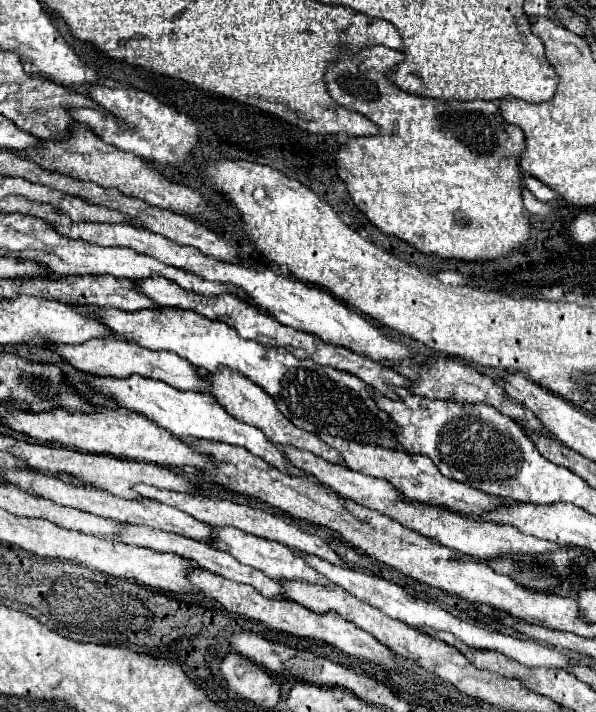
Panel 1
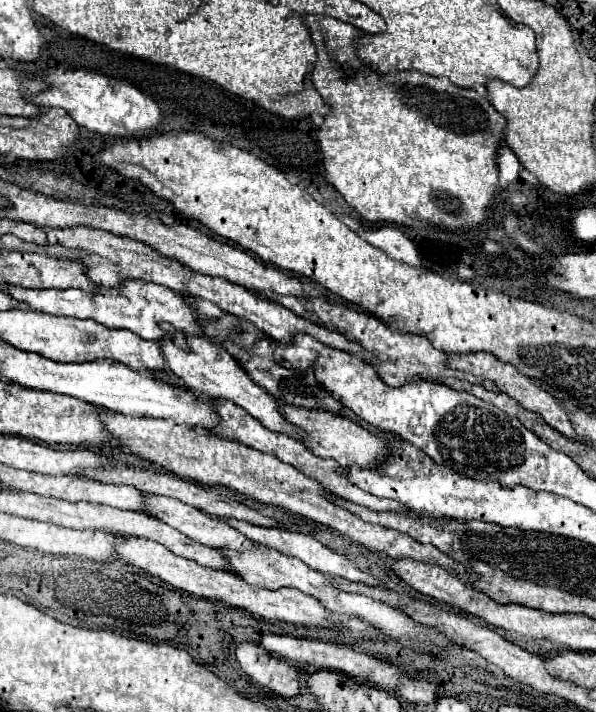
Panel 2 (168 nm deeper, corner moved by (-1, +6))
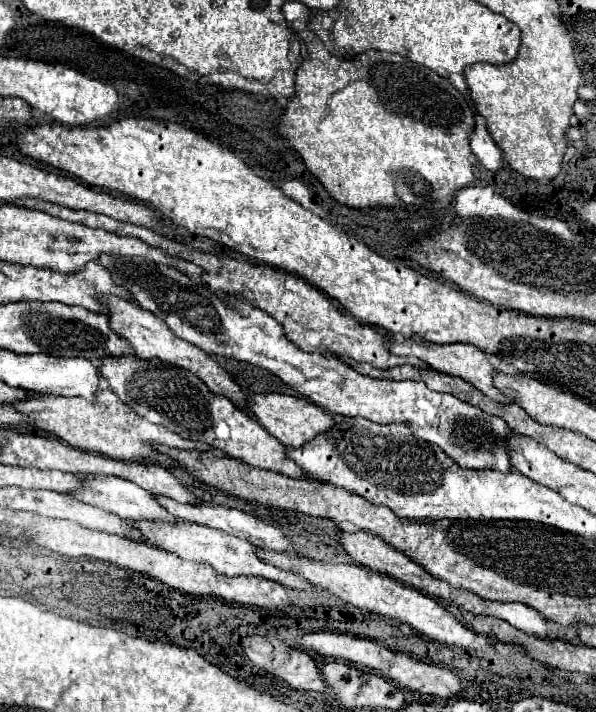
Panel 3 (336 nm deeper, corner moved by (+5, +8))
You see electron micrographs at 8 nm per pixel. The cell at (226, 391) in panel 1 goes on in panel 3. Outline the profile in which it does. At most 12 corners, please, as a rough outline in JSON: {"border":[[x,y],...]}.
{"border":[[108,296],[108,324],[138,358],[190,370],[246,408],[238,384],[158,316]]}

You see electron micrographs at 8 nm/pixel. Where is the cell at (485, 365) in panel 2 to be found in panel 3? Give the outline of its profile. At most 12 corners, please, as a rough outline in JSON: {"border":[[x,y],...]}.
{"border":[[420,336],[390,340],[398,356],[464,378],[496,402],[494,366],[470,344],[432,344]]}

